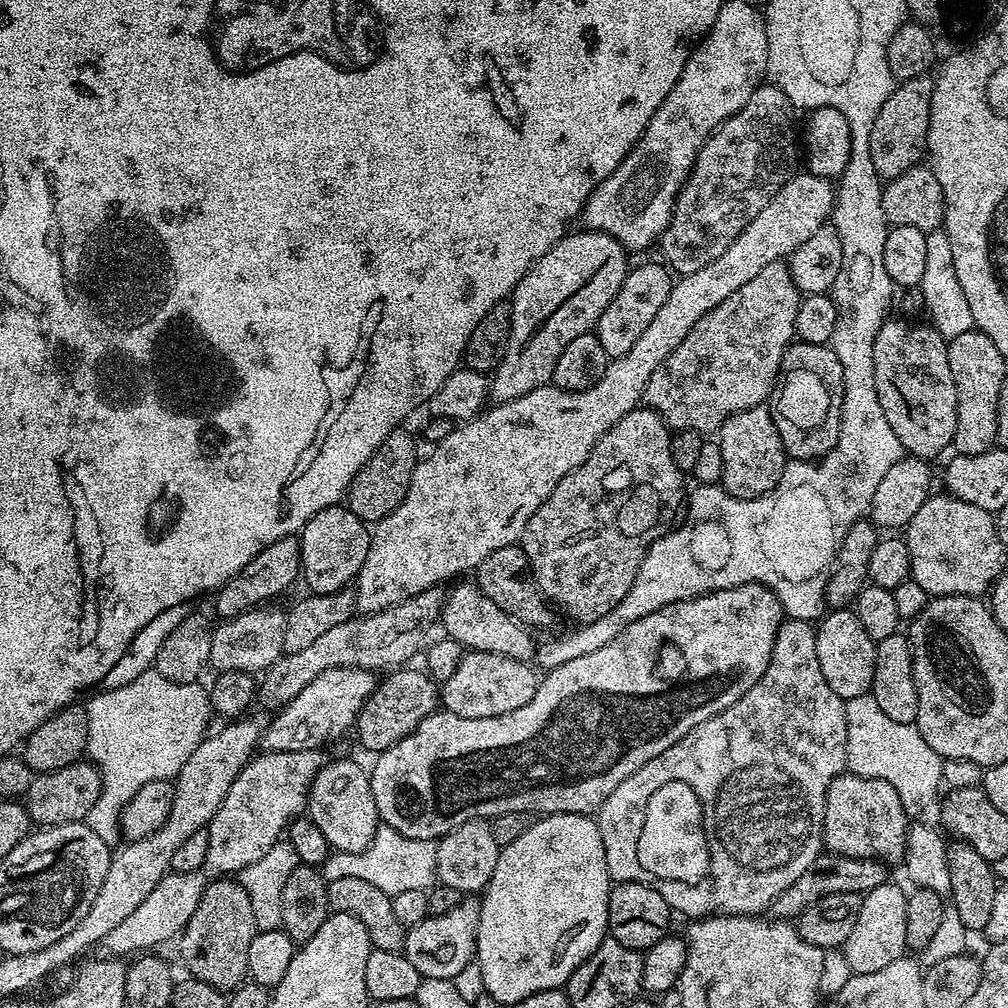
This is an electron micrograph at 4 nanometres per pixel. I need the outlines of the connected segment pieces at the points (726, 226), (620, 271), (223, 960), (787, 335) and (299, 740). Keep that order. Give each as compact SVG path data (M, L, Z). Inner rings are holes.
M771 82L761 83L760 87L750 94L746 106L738 110L728 120L721 122L712 131L712 136L702 146L690 174L684 179L680 192L672 207L672 217L666 230L660 235L658 249L664 257L663 263L673 273L680 276L694 274L694 270L702 270L702 266L710 266L726 246L742 234L742 230L750 222L750 218L758 215L758 210L782 190L782 186L797 171L796 165L796 116L790 98L782 94L782 90Z
M591 230L579 231L565 234L516 283L516 288L510 297L512 305L510 342L506 346L506 354L502 362L490 376L490 396L493 401L503 402L522 398L522 394L530 394L530 390L551 385L554 366L558 366L558 358L562 355L562 350L566 350L566 346L570 346L570 342L574 342L578 334L593 331L602 310L610 306L610 298L618 294L618 286L622 286L630 267L629 253L610 234Z
M239 879L209 881L197 909L178 936L180 956L188 967L187 975L221 990L239 988L248 976L250 942L257 931L250 894L246 894Z
M770 262L746 286L718 302L682 338L682 346L650 374L643 403L655 410L669 429L701 434L715 433L726 418L742 410L761 407L775 389L780 363L796 335L801 299L787 263Z
M331 668L322 670L302 694L283 705L278 714L267 723L259 747L264 752L314 751L323 744L353 731L362 706L370 698L378 683L377 673L365 668Z

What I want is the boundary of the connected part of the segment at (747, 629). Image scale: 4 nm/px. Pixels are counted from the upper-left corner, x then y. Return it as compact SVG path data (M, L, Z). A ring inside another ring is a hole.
M739 584L733 588L723 588L717 592L707 592L705 596L695 596L692 600L679 600L673 604L662 606L662 610L654 610L654 614L646 614L646 618L638 618L638 622L630 622L602 650L594 650L594 654L582 654L582 658L570 658L562 666L551 669L548 676L539 681L536 686L534 698L526 702L526 706L518 706L510 714L502 714L494 718L462 718L458 714L447 710L437 710L427 716L419 726L411 732L402 742L390 746L386 751L379 753L376 757L376 765L370 771L372 782L372 793L376 809L381 821L387 827L398 830L406 838L418 838L419 840L439 841L450 830L462 826L462 822L477 818L491 818L498 814L507 812L527 812L529 814L551 814L561 812L562 814L589 814L599 813L600 807L614 794L618 782L626 782L634 770L646 766L650 758L658 758L662 750L670 750L674 742L678 742L694 726L722 714L750 686L754 686L766 674L766 666L772 657L772 651L776 645L776 635L782 621L785 619L784 610L781 608L778 598L764 584Z

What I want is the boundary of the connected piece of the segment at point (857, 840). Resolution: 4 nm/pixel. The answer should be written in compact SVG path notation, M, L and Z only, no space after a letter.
M841 774L835 776L826 794L823 847L829 853L867 860L903 861L906 856L910 817L890 782Z

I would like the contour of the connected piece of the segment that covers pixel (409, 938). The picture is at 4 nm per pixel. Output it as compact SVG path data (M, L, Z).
M464 898L454 910L446 910L446 914L428 916L418 926L407 929L404 934L404 957L413 964L414 970L422 978L440 978L453 980L458 970L463 970L473 963L476 955L476 939L478 938L478 922L480 921L480 900Z

